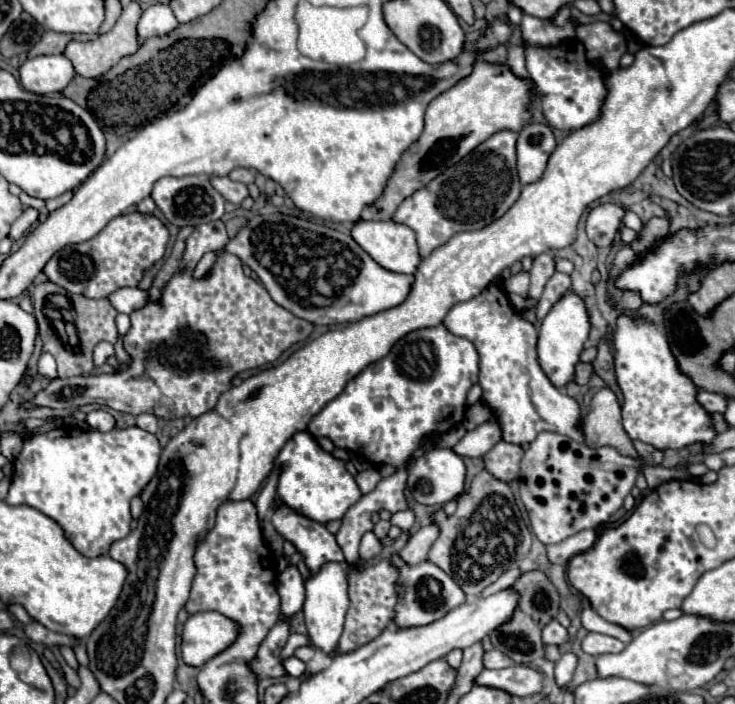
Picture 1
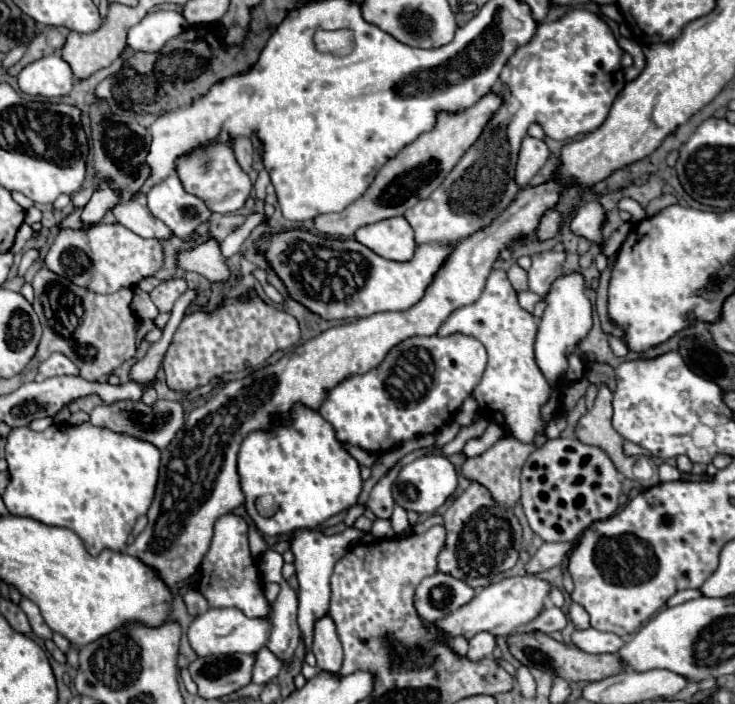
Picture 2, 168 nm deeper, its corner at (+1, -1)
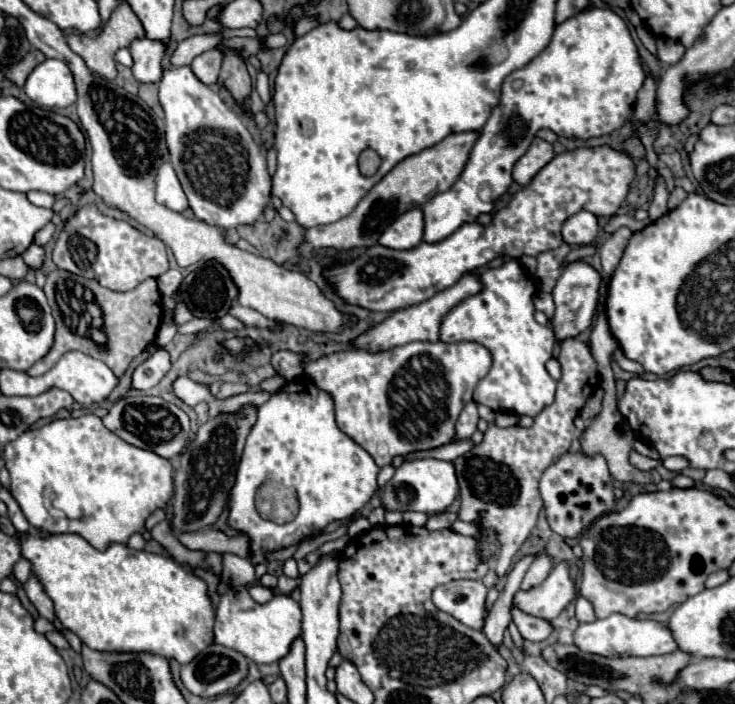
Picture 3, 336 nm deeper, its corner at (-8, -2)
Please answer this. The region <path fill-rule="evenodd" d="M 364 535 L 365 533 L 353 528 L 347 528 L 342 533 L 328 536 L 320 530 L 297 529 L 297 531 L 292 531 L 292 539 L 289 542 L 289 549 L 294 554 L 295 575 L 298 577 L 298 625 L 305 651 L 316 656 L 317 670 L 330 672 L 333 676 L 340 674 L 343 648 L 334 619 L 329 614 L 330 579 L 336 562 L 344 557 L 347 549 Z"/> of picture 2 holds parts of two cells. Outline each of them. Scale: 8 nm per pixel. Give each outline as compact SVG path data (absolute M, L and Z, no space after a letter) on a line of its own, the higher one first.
M347 528L342 533L328 536L324 535L323 531L314 529L297 529L297 531L292 531L289 549L294 554L295 575L298 577L298 625L306 652L311 652L314 625L317 620L319 617L329 614L331 598L330 579L336 562L344 557L347 549L364 535L365 533L361 533L358 529L353 528Z
M326 614L319 617L314 625L311 645L311 653L316 656L317 670L330 672L333 676L339 675L343 661L342 651L342 643L332 616Z

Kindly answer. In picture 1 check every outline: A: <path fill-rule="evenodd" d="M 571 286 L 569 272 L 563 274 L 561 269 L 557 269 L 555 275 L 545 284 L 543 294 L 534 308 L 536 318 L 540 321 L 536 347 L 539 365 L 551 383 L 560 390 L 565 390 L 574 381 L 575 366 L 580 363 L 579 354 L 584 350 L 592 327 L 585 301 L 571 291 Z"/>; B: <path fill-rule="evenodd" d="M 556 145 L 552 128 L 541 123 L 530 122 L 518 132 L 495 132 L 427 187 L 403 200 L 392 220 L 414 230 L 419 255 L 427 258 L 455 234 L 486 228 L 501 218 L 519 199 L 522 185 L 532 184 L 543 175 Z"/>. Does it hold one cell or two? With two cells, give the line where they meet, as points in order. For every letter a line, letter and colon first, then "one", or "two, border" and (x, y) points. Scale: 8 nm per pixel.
A: two, border (570, 289), (548, 310), (542, 321)
B: two, border (518, 132), (515, 142), (515, 164), (518, 180), (521, 185)

